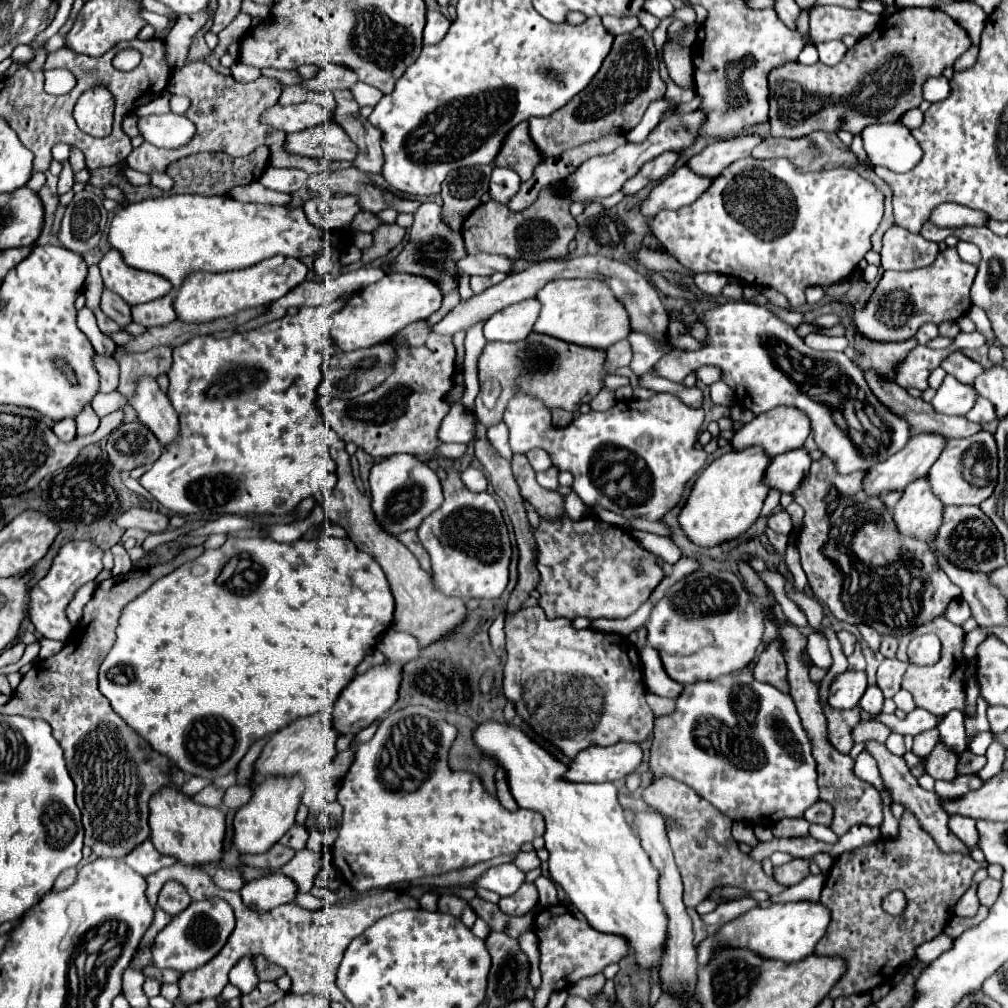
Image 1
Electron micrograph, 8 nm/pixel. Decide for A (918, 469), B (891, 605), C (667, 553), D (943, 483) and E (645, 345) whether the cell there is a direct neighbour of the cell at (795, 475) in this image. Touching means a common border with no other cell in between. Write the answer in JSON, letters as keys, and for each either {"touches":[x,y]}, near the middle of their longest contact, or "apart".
{"A":"apart","B":{"touches":[805,477]},"C":"apart","D":"apart","E":"apart"}

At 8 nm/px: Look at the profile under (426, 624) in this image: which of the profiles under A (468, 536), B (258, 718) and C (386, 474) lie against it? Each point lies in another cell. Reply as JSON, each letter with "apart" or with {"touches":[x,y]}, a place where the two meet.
{"A":{"touches":[443,593]},"B":{"touches":[382,571]},"C":{"touches":[377,519]}}

